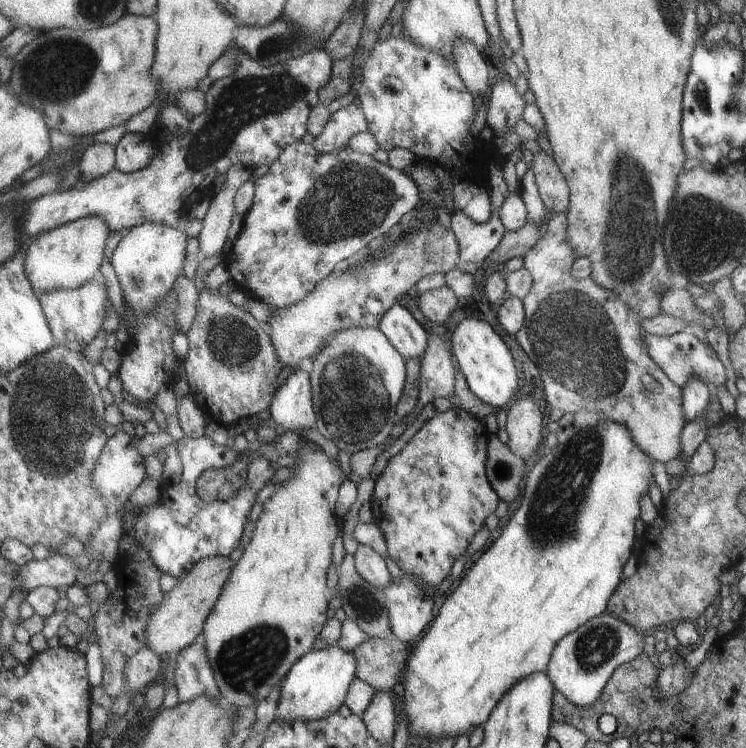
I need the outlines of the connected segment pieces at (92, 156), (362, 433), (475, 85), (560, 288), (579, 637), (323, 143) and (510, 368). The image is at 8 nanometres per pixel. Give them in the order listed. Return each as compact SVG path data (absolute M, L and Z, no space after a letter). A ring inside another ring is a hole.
M91 144L83 152L81 170L85 172L87 180L85 180L85 184L81 184L81 188L115 168L117 168L117 148L111 144Z
M351 328L335 334L335 338L327 342L321 356L313 360L311 378L317 406L317 428L341 452L355 454L363 448L383 444L389 438L391 428L397 424L397 402L405 386L407 368L405 358L389 342L389 336L385 336L381 328Z
M453 38L451 58L455 60L457 72L465 80L465 86L469 88L469 92L473 96L477 92L487 96L487 86L491 84L491 74L487 74L485 54L481 54L473 42L467 42L463 38Z
M549 212L543 224L543 234L531 246L523 258L523 268L529 270L533 284L523 298L525 320L523 328L515 334L519 346L525 350L529 360L537 366L543 380L545 402L551 408L565 412L599 410L605 412L613 422L625 424L637 446L657 462L667 462L681 456L681 434L687 424L683 412L683 390L653 362L643 346L643 330L639 330L639 314L629 310L613 292L597 286L593 278L573 280L569 278L569 264L575 260L571 246L565 242L565 212Z
M609 612L599 614L597 618L591 618L583 626L577 626L571 634L561 638L551 654L547 676L551 678L557 692L561 692L569 702L577 706L591 706L607 686L609 678L615 674L615 670L643 652L645 648L645 634L639 634L633 626L629 626L623 620L617 620Z
M355 100L349 106L337 110L325 128L327 130L323 130L323 134L315 138L313 144L323 154L331 154L333 150L343 150L353 140L353 136L369 132L369 118Z
M463 318L449 334L451 352L459 364L461 374L465 376L465 382L469 390L485 404L499 408L511 398L511 394L517 388L517 372L513 358L505 346L505 340L501 340L491 324L477 320L477 318Z

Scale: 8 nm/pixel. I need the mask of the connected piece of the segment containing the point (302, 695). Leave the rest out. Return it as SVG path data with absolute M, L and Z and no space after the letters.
M327 646L323 650L311 650L283 680L283 692L277 704L277 718L283 720L323 720L347 704L349 690L359 678L359 658L355 652L347 652L341 646Z

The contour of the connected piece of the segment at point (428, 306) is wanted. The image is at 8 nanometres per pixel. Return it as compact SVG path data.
M447 286L419 294L419 308L433 322L439 324L445 322L447 316L455 310L455 306L457 306L457 296Z

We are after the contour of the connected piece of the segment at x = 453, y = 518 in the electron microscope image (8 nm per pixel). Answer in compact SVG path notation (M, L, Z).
M451 408L427 420L409 438L401 452L389 458L385 470L375 480L371 510L373 522L379 524L387 538L389 558L401 568L403 574L421 578L423 582L429 582L437 588L437 584L447 576L447 572L451 572L455 558L469 546L473 534L495 510L499 498L485 478L485 458L489 440L491 434L483 428L477 418L465 414L459 408Z

